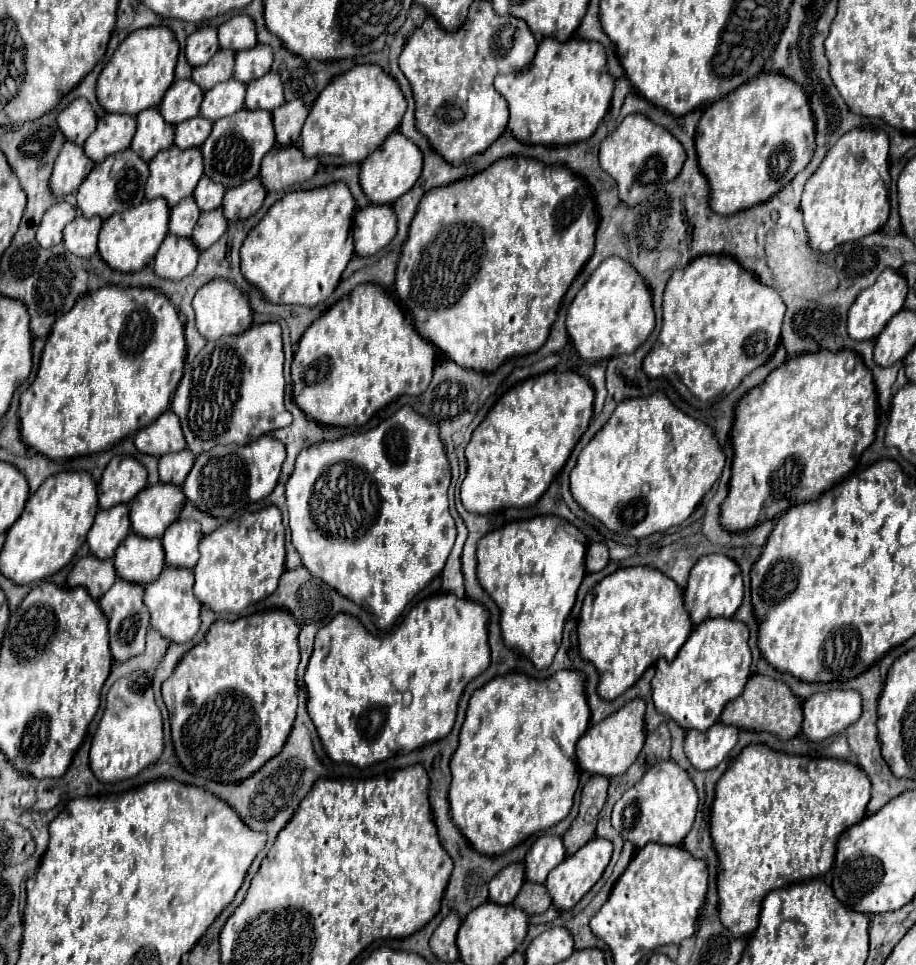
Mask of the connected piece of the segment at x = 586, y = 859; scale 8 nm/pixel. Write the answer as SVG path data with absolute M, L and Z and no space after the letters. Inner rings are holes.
M593 838L583 848L579 848L575 854L567 856L557 868L553 868L547 876L547 882L545 882L547 892L553 898L553 906L557 906L559 910L571 910L593 888L593 884L601 878L605 866L611 860L611 852L613 852L613 844L609 840Z

